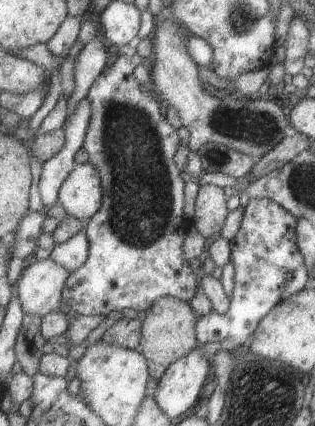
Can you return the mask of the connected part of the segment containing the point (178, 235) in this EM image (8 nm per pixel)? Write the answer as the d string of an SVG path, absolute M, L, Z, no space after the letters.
M113 44L113 46L110 47L110 64L106 72L90 91L89 98L94 107L94 116L86 139L85 149L91 156L90 163L100 170L100 174L104 180L105 195L103 209L91 220L88 228L91 242L89 261L80 270L72 272L72 278L69 278L68 286L64 291L64 298L67 306L75 310L79 315L120 316L125 310L129 310L129 308L135 309L138 312L149 312L162 297L176 297L192 302L201 289L199 276L195 276L195 270L191 268L188 257L185 255L185 240L187 240L187 234L189 234L192 220L187 218L187 212L185 212L185 210L187 210L187 208L185 208L185 204L187 204L187 194L185 194L183 170L179 168L179 164L177 164L177 160L175 160L175 156L177 156L177 152L179 152L183 140L181 140L177 128L173 128L171 122L167 120L164 103L161 102L155 93L153 94L145 91L144 84L141 80L135 78L135 70L144 62L147 61L141 57L136 44L128 46L122 45L121 47Z

